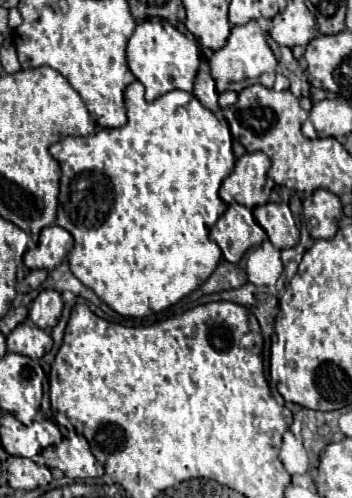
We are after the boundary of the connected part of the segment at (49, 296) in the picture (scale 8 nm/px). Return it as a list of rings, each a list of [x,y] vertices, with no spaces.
[[[43,290],[29,308],[29,320],[39,328],[49,330],[57,324],[61,310],[63,310],[61,294],[55,290]]]

